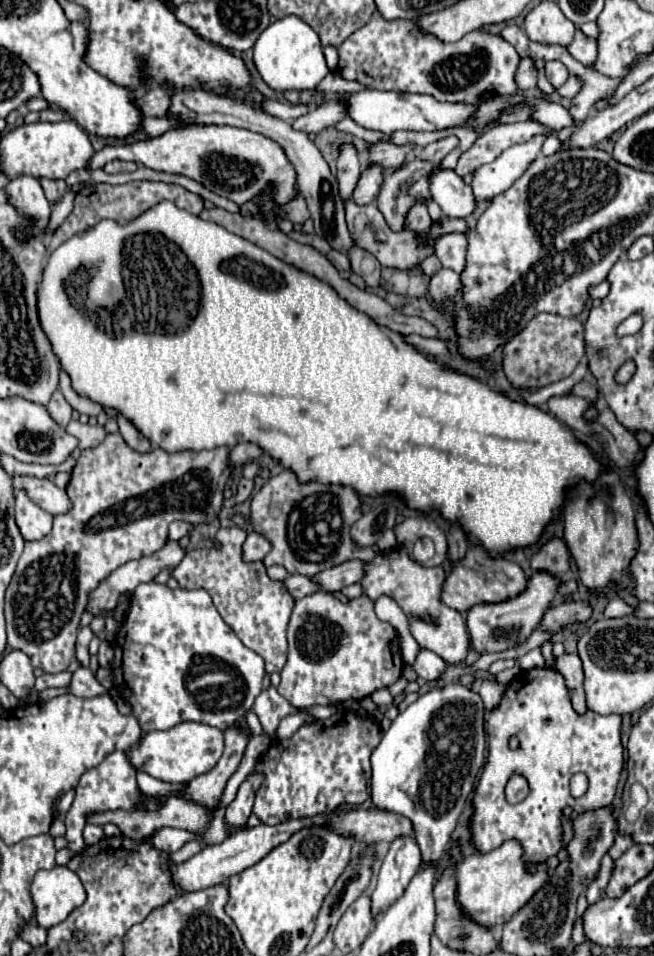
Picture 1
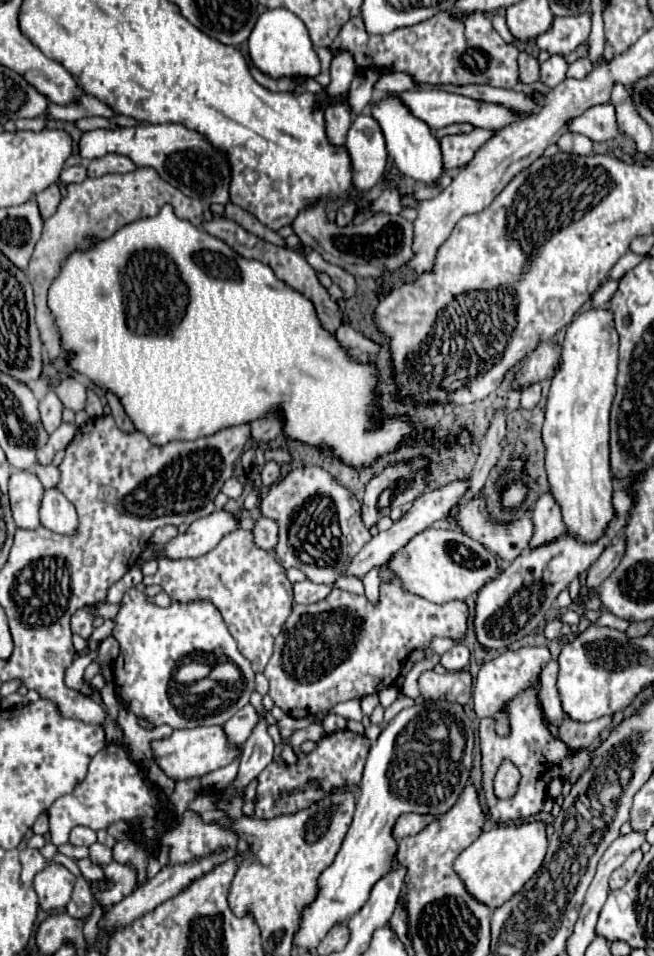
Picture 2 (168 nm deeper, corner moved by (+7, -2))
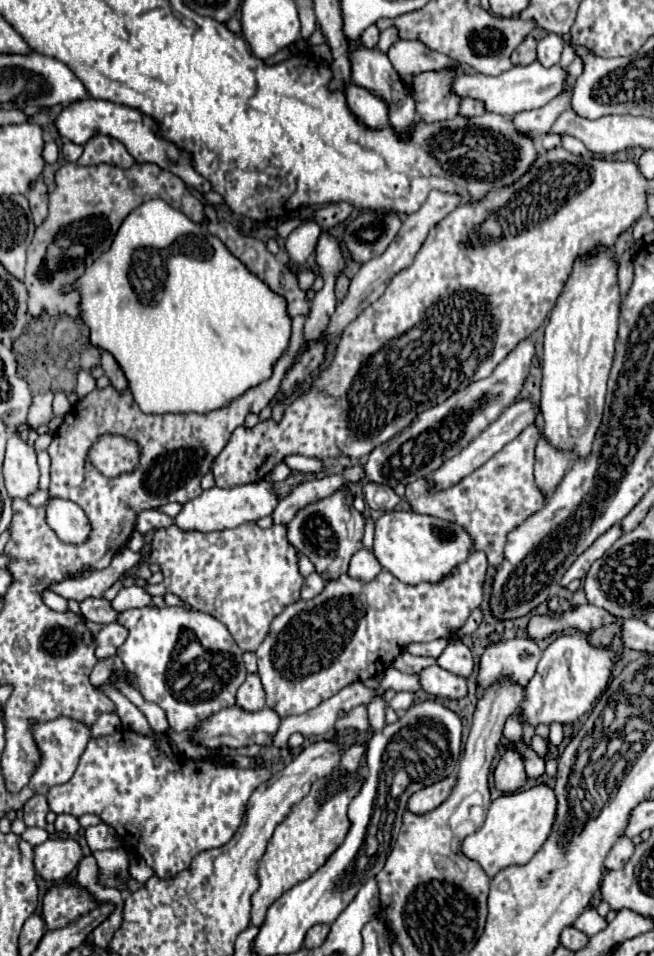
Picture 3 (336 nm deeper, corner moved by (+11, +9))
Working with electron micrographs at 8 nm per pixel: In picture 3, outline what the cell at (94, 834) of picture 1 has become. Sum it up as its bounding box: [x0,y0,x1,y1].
[54,814,82,836]

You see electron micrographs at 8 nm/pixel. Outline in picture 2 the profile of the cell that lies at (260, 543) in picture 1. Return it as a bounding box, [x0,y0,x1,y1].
[254,517,278,549]

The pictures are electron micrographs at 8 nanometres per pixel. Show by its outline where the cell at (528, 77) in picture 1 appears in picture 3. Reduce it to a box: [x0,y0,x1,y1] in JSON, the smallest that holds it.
[512,36,536,66]

